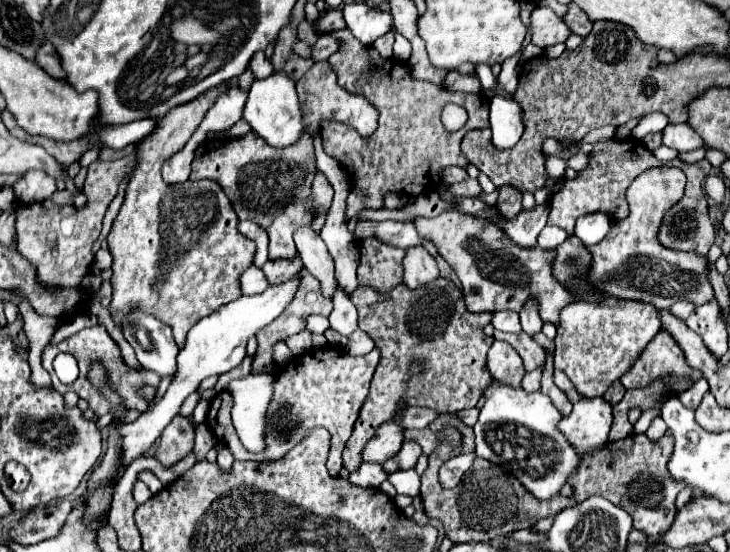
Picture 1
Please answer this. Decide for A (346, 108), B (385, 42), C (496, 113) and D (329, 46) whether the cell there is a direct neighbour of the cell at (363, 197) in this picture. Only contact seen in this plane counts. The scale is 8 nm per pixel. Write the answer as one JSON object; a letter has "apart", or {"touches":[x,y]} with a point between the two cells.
{"A":{"touches":[355,94]},"B":{"touches":[379,52]},"C":{"touches":[488,113]},"D":{"touches":[338,43]}}

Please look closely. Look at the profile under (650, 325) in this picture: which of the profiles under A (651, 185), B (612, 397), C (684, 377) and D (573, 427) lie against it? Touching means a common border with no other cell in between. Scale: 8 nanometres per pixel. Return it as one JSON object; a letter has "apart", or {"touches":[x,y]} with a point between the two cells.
{"A":{"touches":[633,299]},"B":{"touches":[610,386]},"C":{"touches":[640,354]},"D":{"touches":[593,397]}}

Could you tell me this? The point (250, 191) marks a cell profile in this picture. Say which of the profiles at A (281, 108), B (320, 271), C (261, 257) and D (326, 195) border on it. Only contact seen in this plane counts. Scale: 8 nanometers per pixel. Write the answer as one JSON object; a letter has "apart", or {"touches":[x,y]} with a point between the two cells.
{"A":{"touches":[275,146]},"B":{"touches":[294,240]},"C":{"touches":[263,230]},"D":{"touches":[311,193]}}

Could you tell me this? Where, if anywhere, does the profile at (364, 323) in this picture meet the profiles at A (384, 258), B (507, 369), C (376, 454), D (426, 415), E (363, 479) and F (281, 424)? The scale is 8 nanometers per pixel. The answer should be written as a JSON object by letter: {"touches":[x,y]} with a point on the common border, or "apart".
{"A":{"touches":[377,291]},"B":{"touches":[486,360]},"C":{"touches":[377,428]},"D":{"touches":[425,407]},"E":{"touches":[357,469]},"F":{"touches":[362,405]}}

